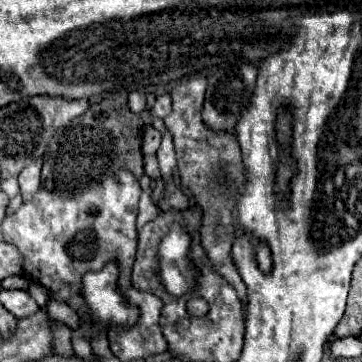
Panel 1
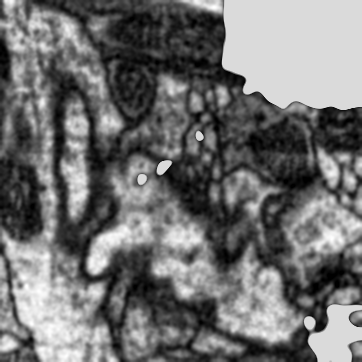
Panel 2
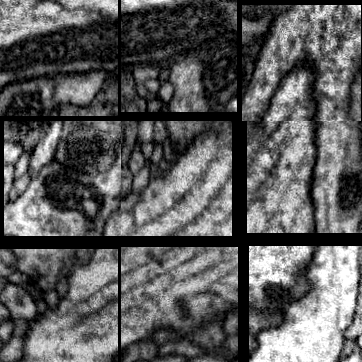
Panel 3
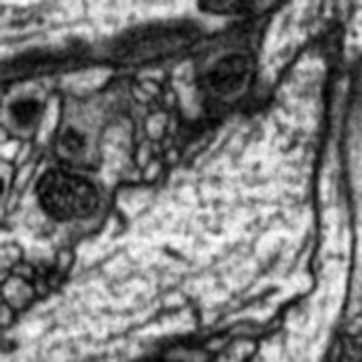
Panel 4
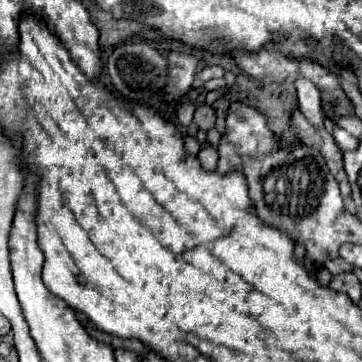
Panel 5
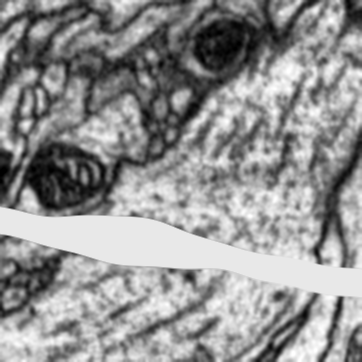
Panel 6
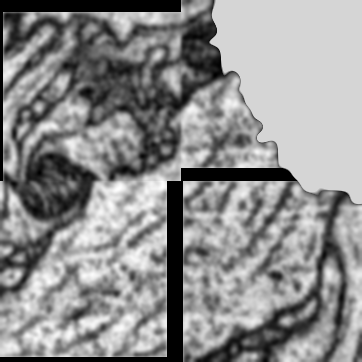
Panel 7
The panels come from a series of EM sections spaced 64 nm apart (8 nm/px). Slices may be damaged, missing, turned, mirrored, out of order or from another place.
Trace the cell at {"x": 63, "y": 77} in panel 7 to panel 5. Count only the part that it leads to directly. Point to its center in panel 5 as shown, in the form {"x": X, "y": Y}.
{"x": 307, "y": 96}

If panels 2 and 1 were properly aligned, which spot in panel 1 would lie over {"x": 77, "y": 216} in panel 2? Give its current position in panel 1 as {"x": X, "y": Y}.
{"x": 284, "y": 216}

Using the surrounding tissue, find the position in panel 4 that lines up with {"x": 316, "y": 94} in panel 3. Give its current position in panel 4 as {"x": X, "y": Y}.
{"x": 319, "y": 92}

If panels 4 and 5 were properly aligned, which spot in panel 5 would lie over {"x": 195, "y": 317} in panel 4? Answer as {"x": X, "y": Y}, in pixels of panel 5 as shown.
{"x": 169, "y": 319}

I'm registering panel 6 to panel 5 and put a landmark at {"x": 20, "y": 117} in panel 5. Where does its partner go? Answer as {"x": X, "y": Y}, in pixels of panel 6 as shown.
{"x": 343, "y": 100}

